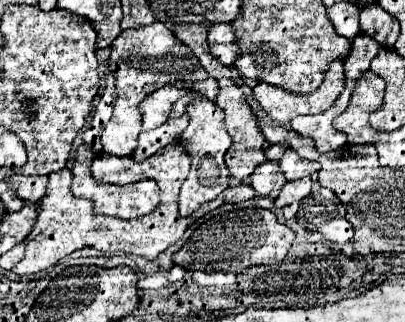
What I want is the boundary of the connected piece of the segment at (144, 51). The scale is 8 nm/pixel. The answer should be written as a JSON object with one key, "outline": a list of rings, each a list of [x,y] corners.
{"outline":[[[153,22],[143,28],[125,30],[113,40],[109,66],[115,76],[117,100],[113,104],[113,116],[101,132],[103,152],[115,156],[131,156],[135,152],[137,136],[141,132],[141,112],[137,110],[137,106],[147,94],[161,86],[171,84],[177,88],[189,88],[199,94],[205,94],[209,100],[215,100],[219,84],[193,58],[195,54],[191,49],[177,40],[163,22]]]}

